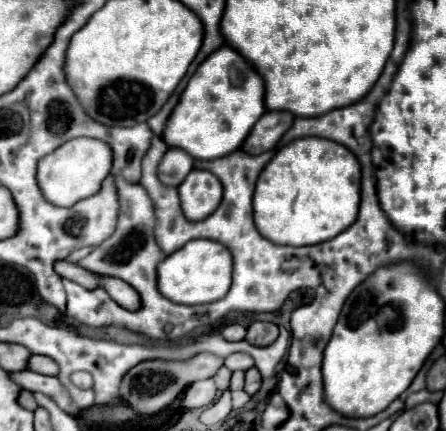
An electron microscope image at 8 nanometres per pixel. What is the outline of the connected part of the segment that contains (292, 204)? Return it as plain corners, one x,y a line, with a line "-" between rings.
298,138
282,146
264,166
254,192
254,224
264,238
280,246
312,246
326,242
346,230
358,214
360,164
348,148
324,138

